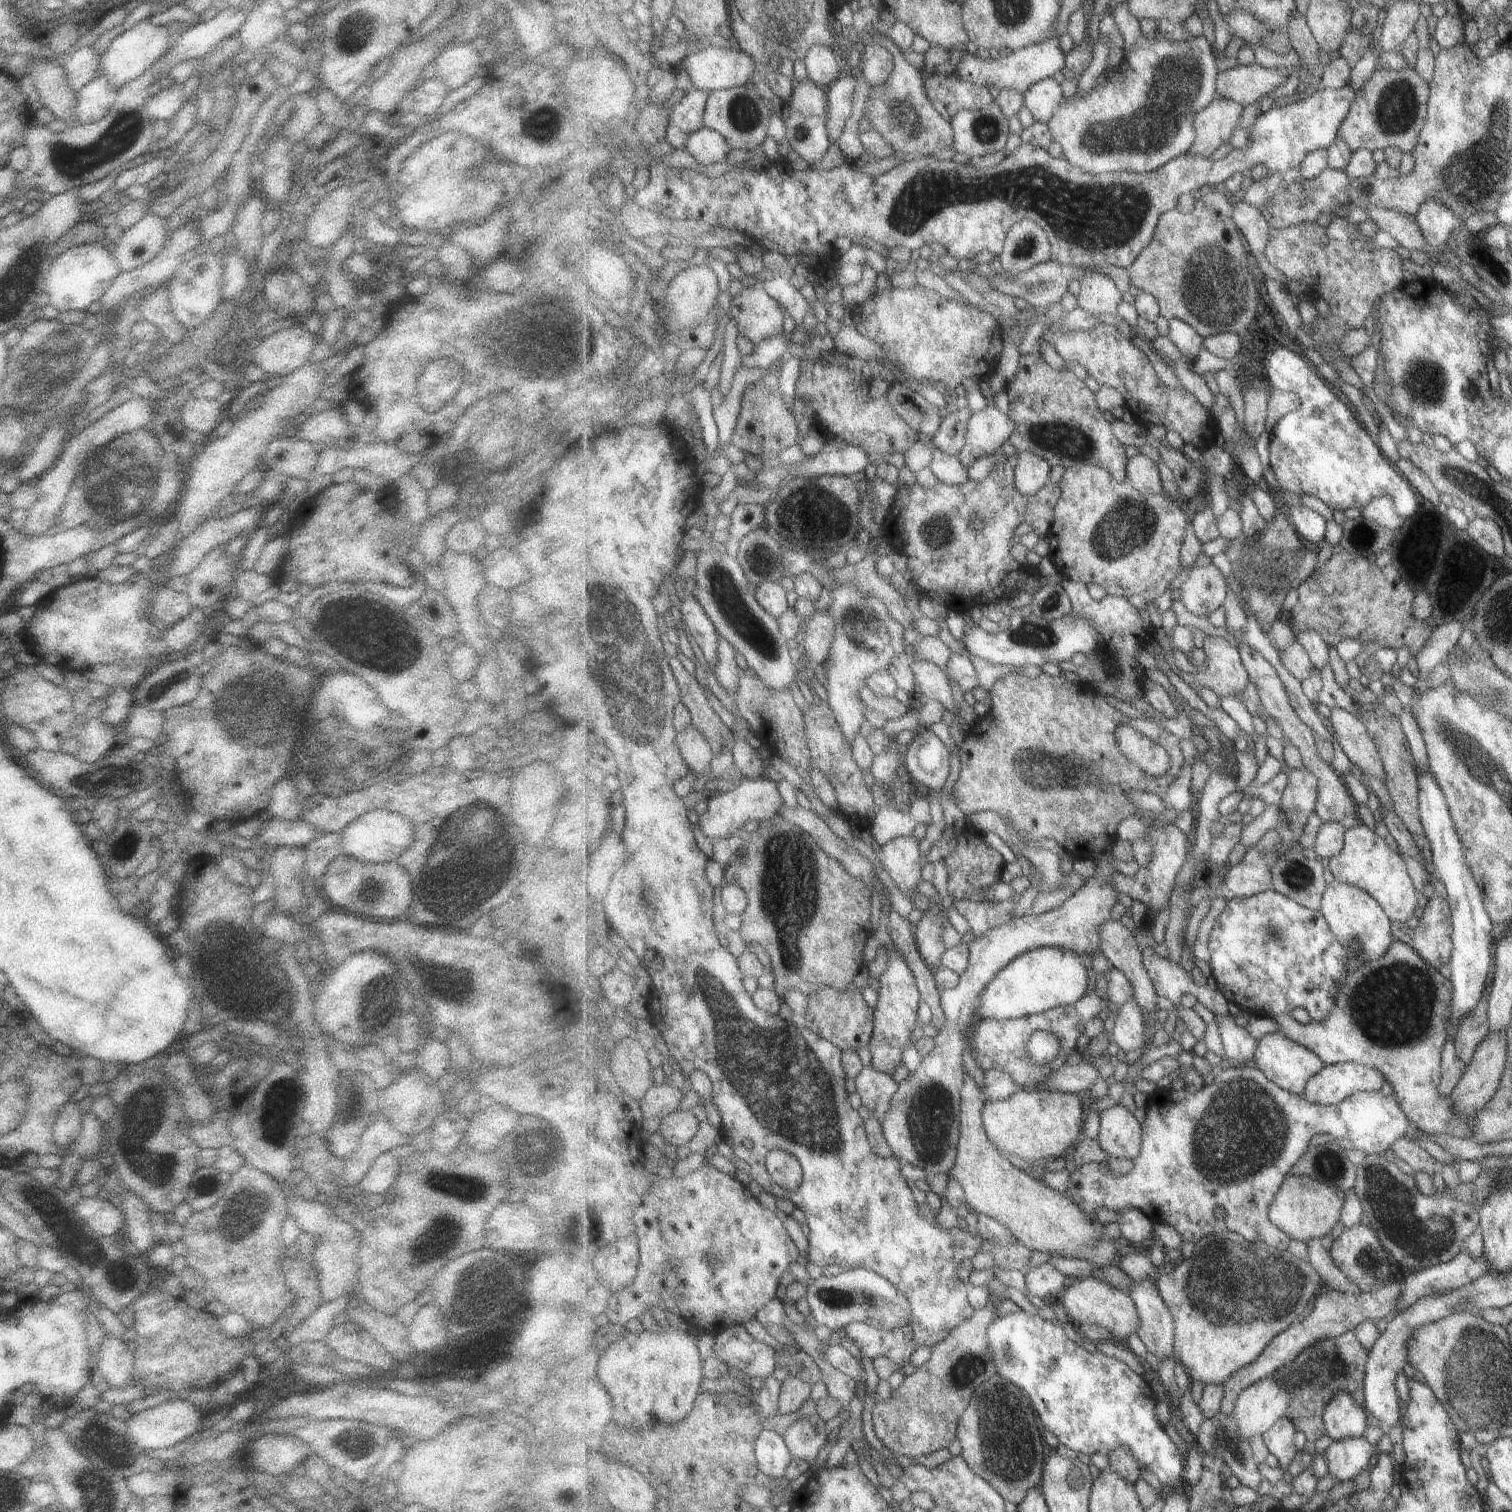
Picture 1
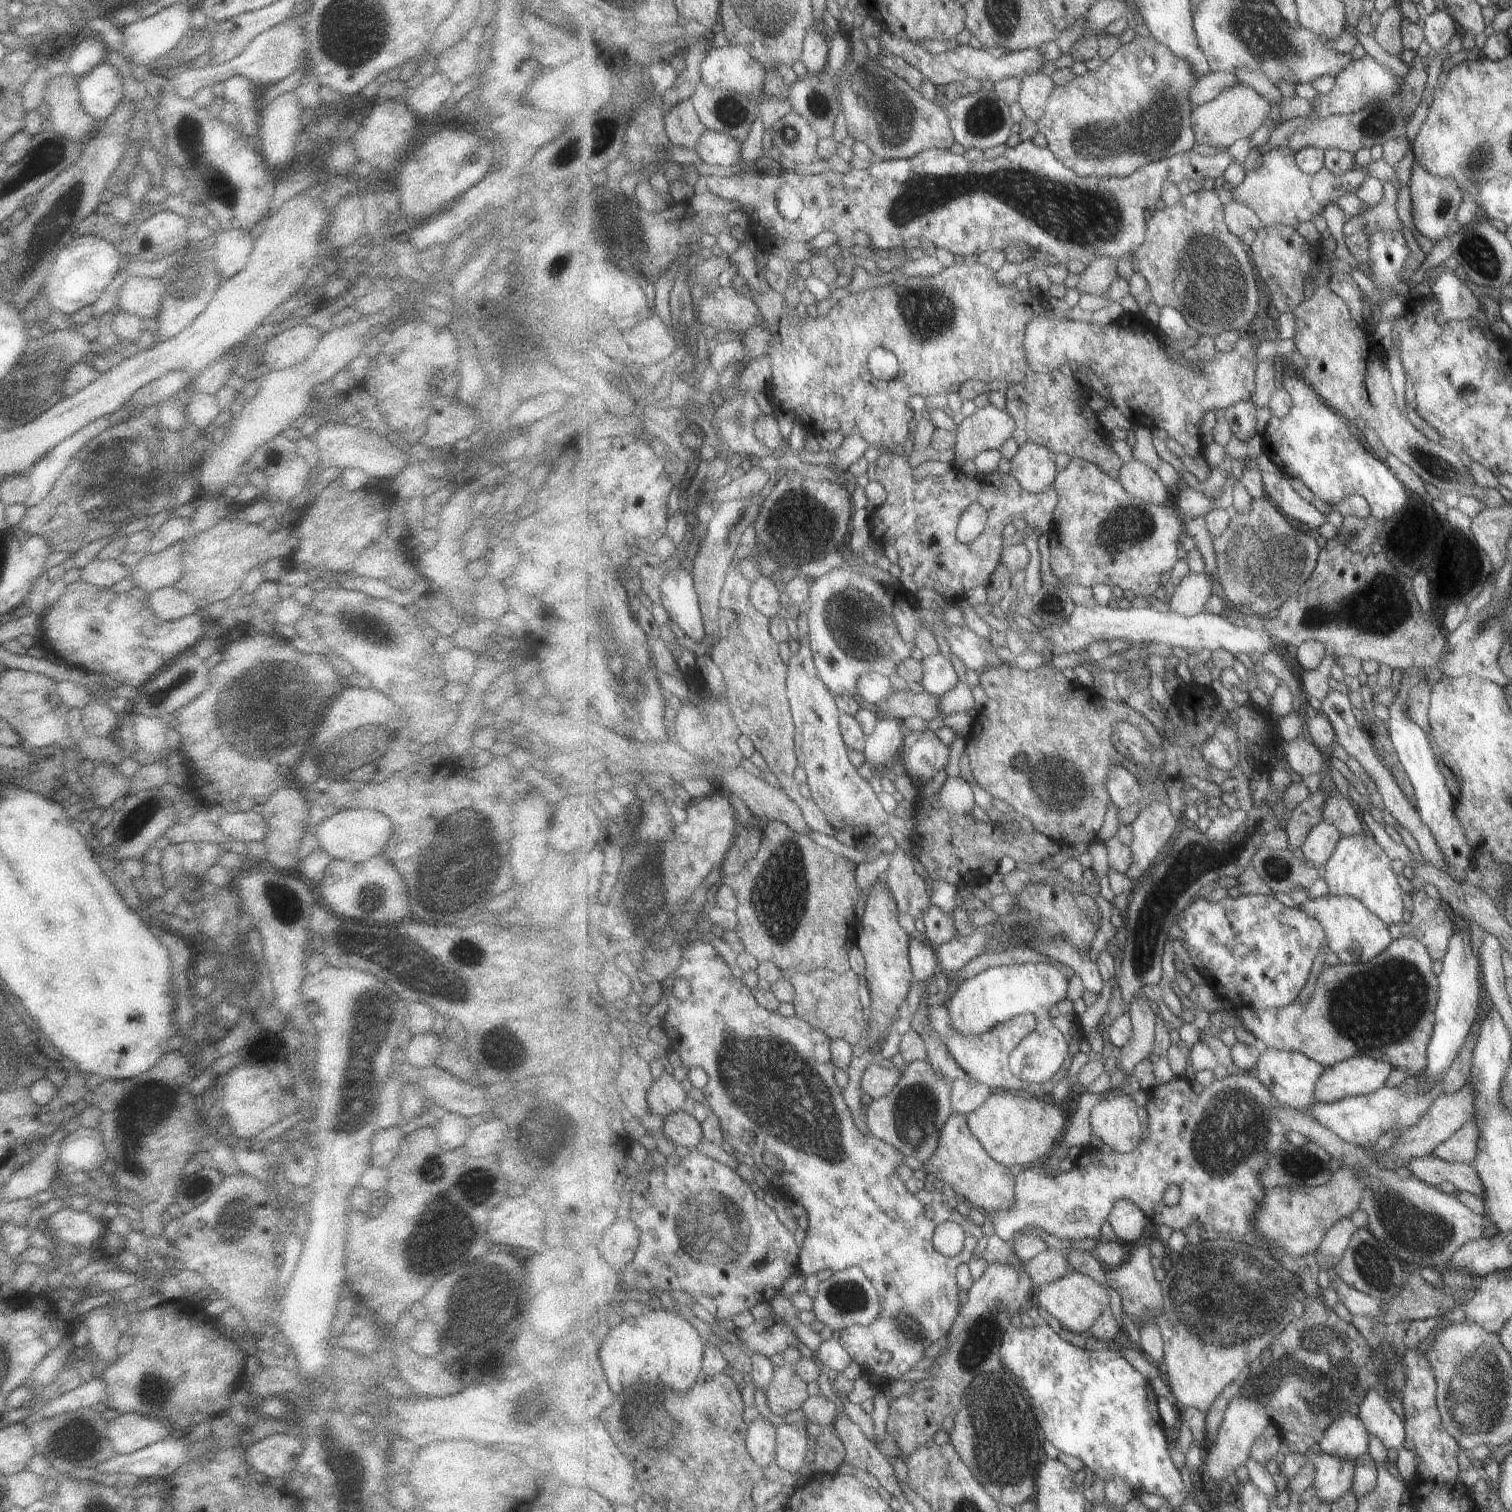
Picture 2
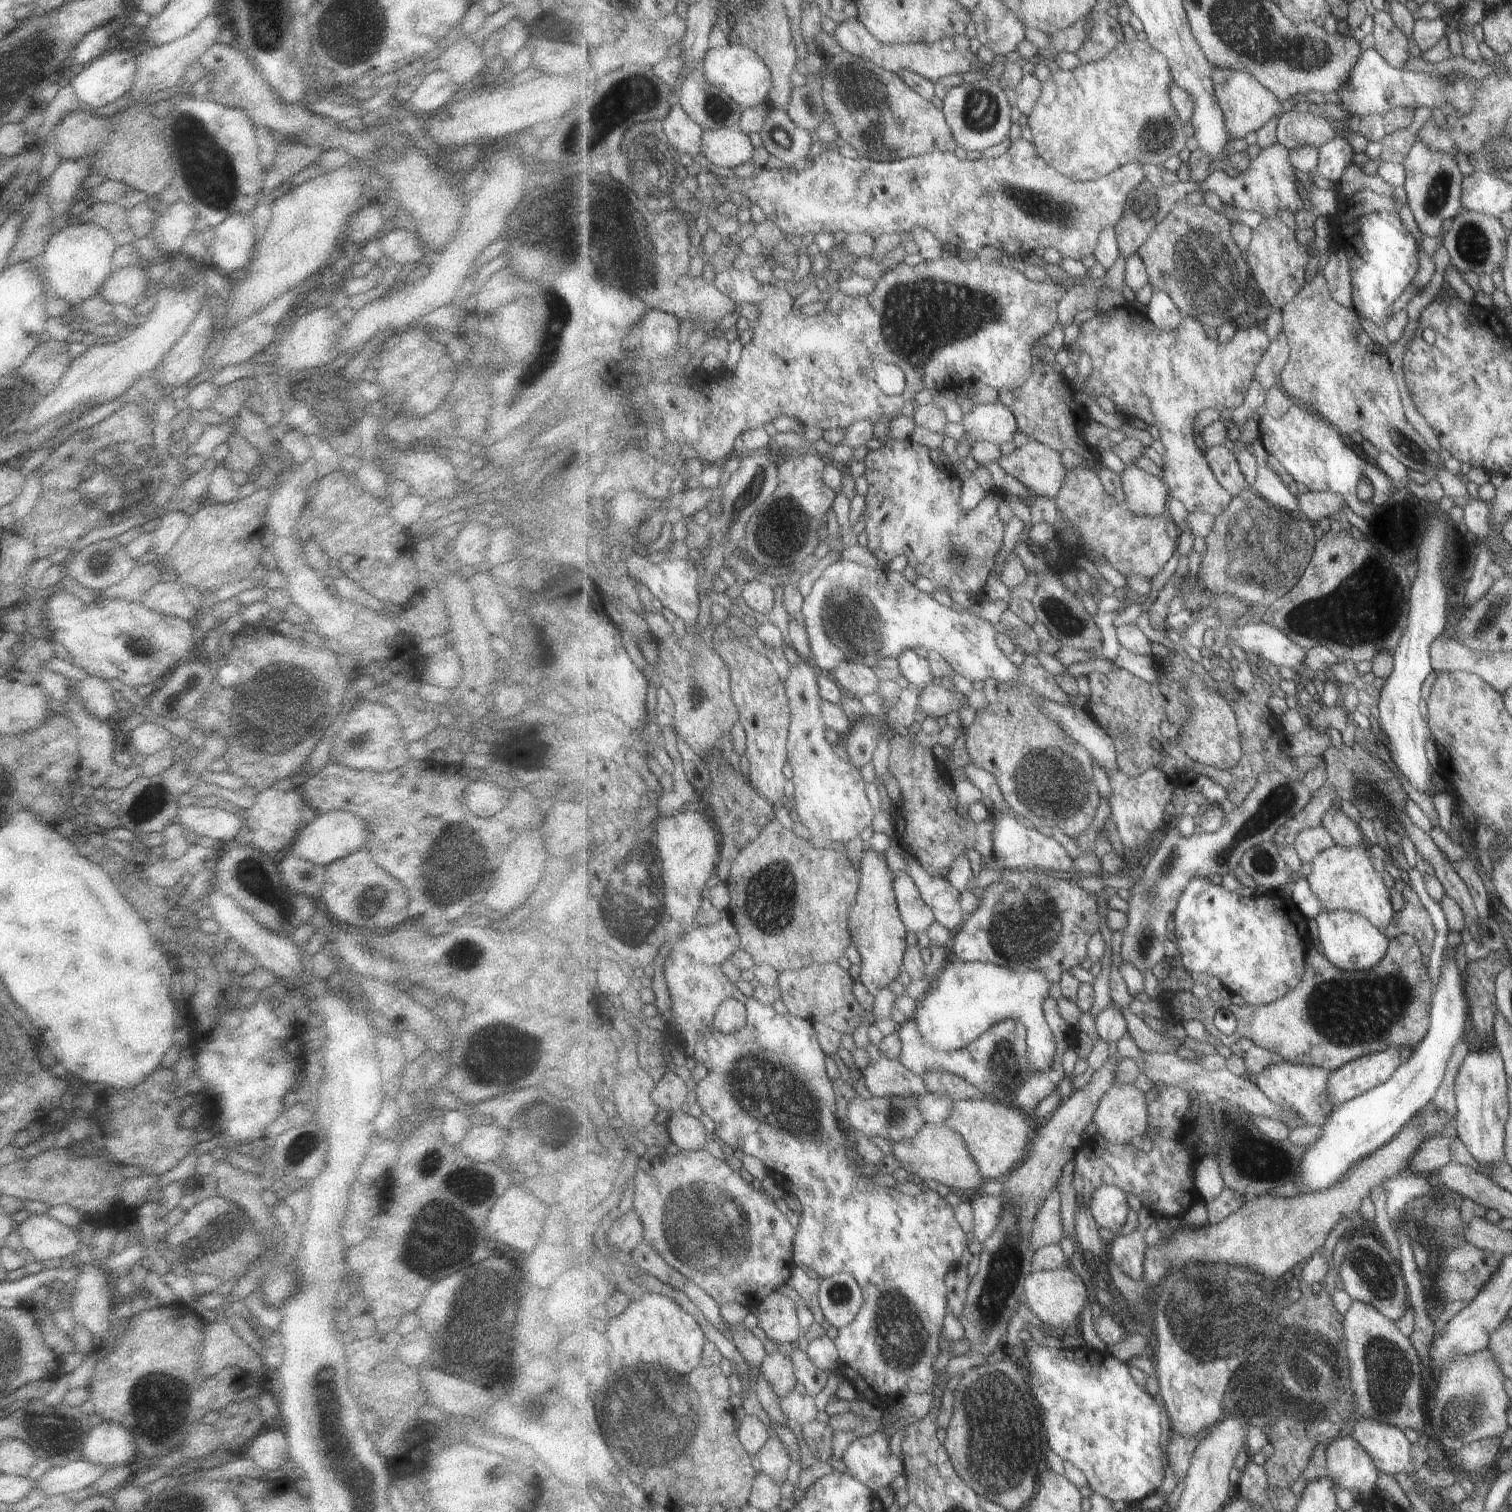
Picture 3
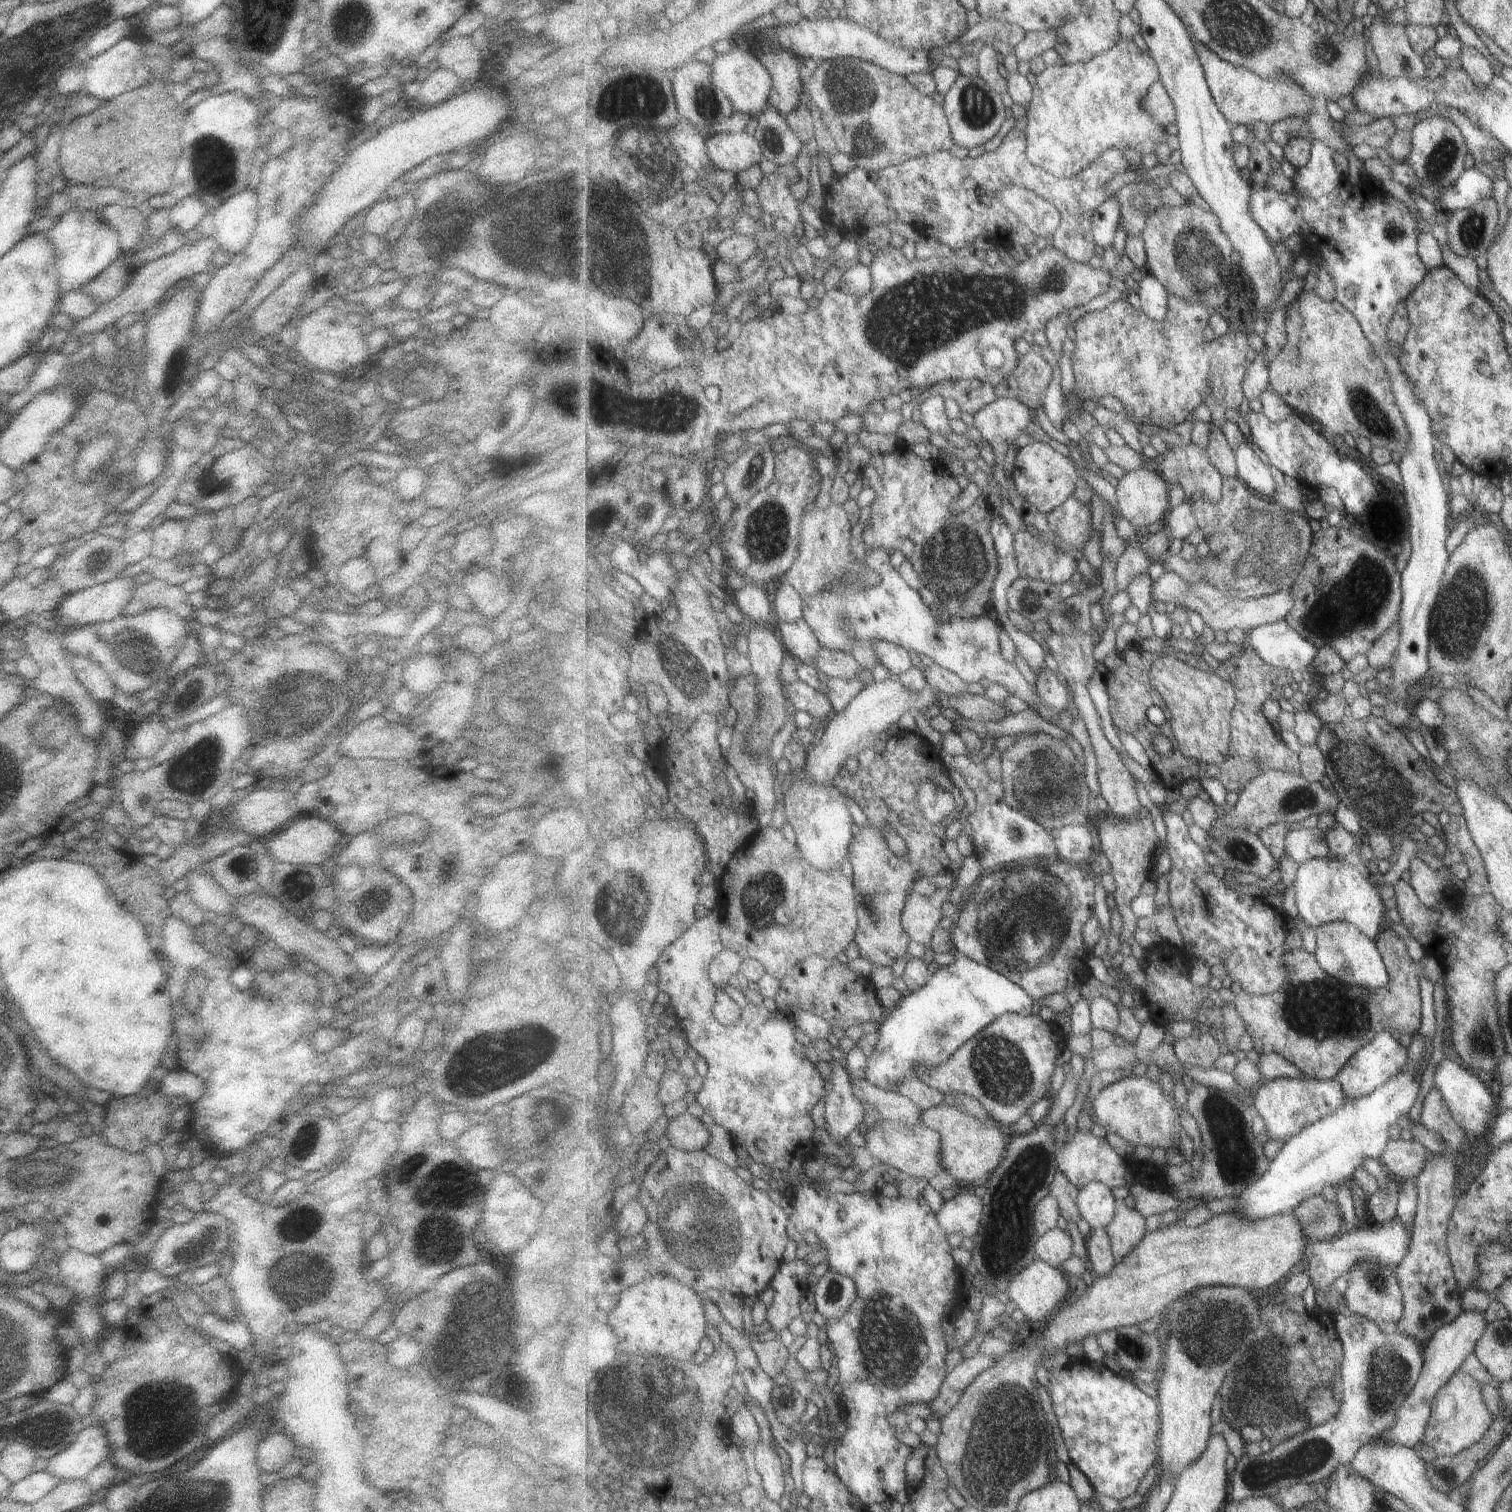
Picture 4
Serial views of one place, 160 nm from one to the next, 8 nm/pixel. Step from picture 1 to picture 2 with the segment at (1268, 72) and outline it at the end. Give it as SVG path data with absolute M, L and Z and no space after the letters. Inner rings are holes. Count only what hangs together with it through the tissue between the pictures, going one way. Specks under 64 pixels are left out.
M1209 72L1209 75L1197 80L1193 88L1189 88L1189 100L1192 101L1193 110L1214 100L1223 90L1229 90L1237 82L1239 80L1234 72Z

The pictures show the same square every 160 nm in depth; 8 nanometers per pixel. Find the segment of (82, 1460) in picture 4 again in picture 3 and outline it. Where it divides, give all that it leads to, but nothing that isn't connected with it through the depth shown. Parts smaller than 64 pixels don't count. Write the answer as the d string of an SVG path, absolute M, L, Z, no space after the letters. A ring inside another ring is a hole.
M119 1423L97 1424L83 1441L81 1459L93 1464L125 1465L136 1456L133 1435Z

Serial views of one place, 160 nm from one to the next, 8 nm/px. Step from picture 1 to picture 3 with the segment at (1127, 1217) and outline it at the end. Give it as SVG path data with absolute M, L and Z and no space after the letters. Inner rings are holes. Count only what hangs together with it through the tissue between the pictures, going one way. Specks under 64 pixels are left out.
M1101 1185L1094 1192L1090 1209L1100 1226L1108 1228L1114 1235L1121 1234L1131 1210L1127 1193L1115 1185Z

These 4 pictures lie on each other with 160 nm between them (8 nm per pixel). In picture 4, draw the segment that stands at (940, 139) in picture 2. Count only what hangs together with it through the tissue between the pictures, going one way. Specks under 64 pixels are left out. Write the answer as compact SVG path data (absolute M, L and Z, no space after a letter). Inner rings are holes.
M853 57L823 60L804 90L809 105L816 106L820 111L823 124L831 134L837 150L849 153L857 167L878 171L921 155L951 150L955 144L944 105L939 105L932 97L919 92L906 76L889 72L881 65Z

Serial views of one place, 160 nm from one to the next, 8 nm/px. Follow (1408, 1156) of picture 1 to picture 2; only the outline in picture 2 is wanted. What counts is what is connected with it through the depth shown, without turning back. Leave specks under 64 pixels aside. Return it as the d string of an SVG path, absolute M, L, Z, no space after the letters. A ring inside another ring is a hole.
M1429 1155L1413 1160L1408 1169L1426 1184L1439 1187L1447 1182L1457 1188L1457 1193L1468 1192L1483 1200L1481 1178L1471 1163L1443 1162Z

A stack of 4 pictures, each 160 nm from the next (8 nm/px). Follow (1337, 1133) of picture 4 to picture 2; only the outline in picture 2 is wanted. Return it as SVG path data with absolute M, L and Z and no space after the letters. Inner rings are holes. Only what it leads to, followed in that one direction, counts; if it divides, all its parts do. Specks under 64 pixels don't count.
M1459 922L1459 932L1450 939L1449 949L1442 961L1442 970L1438 975L1439 997L1436 1012L1436 1024L1434 1025L1433 1037L1428 1045L1425 1072L1415 1074L1413 1080L1417 1080L1417 1088L1421 1088L1425 1094L1437 1088L1437 1084L1443 1082L1448 1075L1449 1068L1460 1055L1461 1048L1470 1036L1471 1026L1479 1016L1479 1004L1487 1002L1484 988L1484 980L1481 977L1480 956L1473 952L1471 934L1467 930L1466 923Z

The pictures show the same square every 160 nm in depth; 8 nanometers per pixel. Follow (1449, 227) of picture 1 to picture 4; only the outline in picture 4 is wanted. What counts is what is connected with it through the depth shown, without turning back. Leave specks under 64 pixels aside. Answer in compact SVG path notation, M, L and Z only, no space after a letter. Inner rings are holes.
M1436 115L1414 126L1412 145L1411 154L1406 158L1406 161L1415 169L1420 185L1415 185L1411 189L1438 207L1442 191L1452 187L1465 170L1465 160L1467 160L1467 154L1470 153L1466 138L1458 124Z

